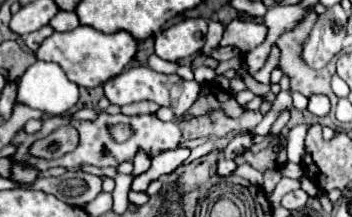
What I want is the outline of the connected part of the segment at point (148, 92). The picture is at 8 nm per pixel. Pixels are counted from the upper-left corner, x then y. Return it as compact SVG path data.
M138 66L138 68L130 68L130 70L124 70L122 74L114 76L112 80L108 80L104 84L104 94L106 98L116 104L116 106L124 106L124 104L132 104L132 102L142 102L142 100L152 100L160 106L168 106L174 110L174 116L176 120L182 120L186 114L188 114L188 108L194 104L196 96L200 92L200 84L198 82L186 82L182 80L180 76L174 76L174 74L158 74L150 68L144 68L144 66Z

